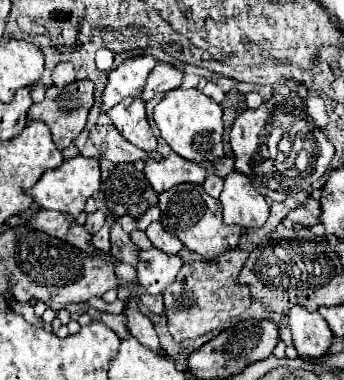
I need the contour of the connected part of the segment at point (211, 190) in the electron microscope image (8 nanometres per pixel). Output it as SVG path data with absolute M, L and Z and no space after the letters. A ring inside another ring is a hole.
M208 176L208 180L206 180L202 186L204 186L204 190L206 190L210 196L214 196L214 198L218 198L220 192L222 192L222 180L220 180L218 176Z

